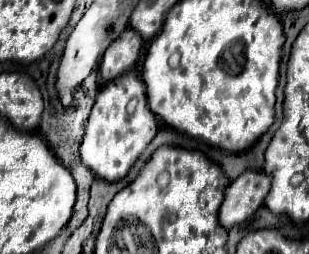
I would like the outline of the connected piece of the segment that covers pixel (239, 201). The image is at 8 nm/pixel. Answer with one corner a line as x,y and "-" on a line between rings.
247,170
227,186
225,200
219,210
219,224
231,230
245,222
265,200
271,190
271,178
265,172

